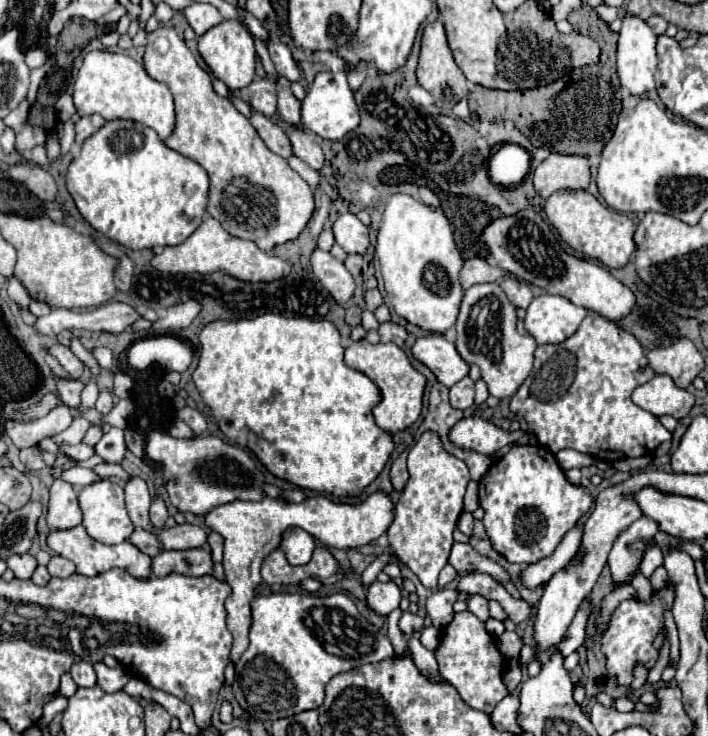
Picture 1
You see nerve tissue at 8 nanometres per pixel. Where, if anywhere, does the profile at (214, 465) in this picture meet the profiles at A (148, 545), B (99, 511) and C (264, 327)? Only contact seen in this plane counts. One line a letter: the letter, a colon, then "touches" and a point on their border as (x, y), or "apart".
A: apart
B: apart
C: touches (246, 449)

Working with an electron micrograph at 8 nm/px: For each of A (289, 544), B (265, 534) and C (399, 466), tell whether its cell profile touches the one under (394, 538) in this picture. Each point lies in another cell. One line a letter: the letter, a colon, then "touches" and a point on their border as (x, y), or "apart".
A: apart
B: touches (391, 521)
C: touches (407, 469)

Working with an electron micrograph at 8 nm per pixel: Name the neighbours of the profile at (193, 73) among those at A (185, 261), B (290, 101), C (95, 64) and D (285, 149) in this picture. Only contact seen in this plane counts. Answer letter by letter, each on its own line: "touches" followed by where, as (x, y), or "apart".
A: touches (237, 236)
B: apart
C: touches (171, 96)
D: touches (264, 142)

